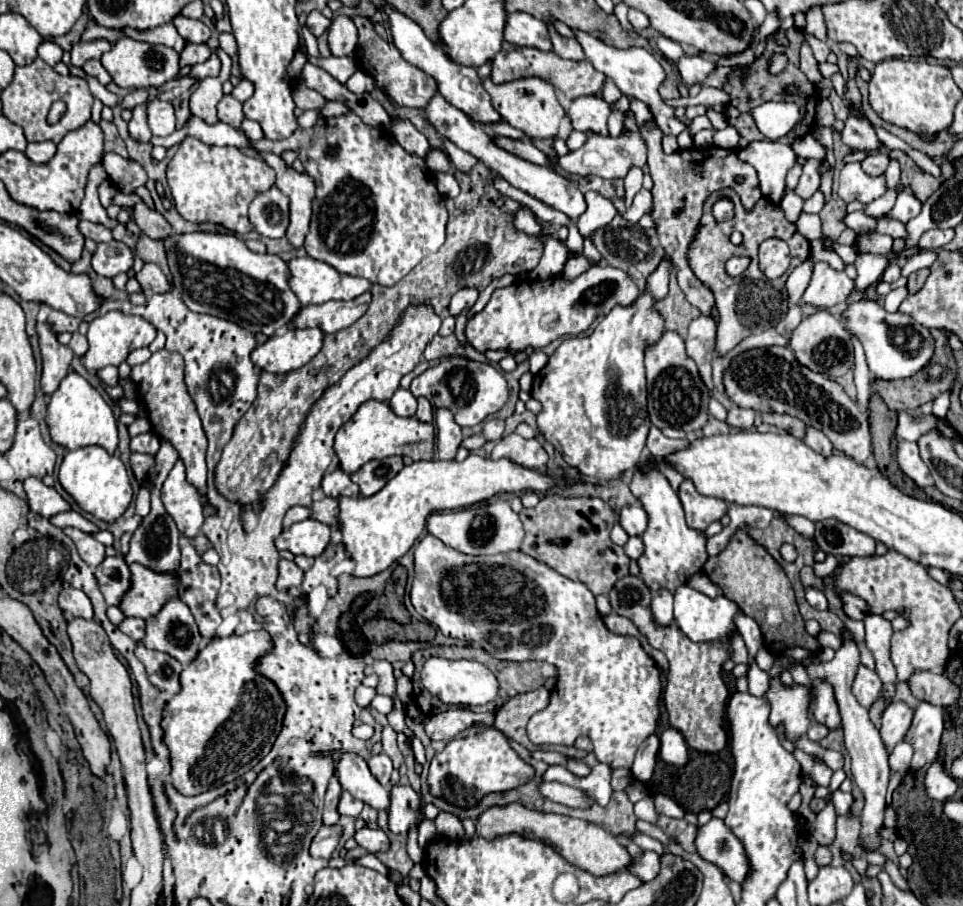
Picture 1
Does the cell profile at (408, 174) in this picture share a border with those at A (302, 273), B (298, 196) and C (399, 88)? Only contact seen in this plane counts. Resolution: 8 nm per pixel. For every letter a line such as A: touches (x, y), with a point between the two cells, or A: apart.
A: touches (339, 271)
B: touches (311, 204)
C: apart

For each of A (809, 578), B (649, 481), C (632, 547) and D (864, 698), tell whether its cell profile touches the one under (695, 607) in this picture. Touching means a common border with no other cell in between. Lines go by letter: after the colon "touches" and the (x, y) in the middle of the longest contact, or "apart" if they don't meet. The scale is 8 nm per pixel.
A: apart
B: touches (679, 586)
C: apart
D: apart

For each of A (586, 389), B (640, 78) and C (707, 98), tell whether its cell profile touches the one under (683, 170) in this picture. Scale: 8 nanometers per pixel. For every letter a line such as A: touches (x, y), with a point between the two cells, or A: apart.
A: touches (671, 259)
B: touches (651, 112)
C: apart

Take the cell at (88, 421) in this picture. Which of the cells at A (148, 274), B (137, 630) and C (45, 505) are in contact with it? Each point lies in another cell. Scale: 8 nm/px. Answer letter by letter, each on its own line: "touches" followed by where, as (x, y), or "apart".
A: apart
B: apart
C: apart

